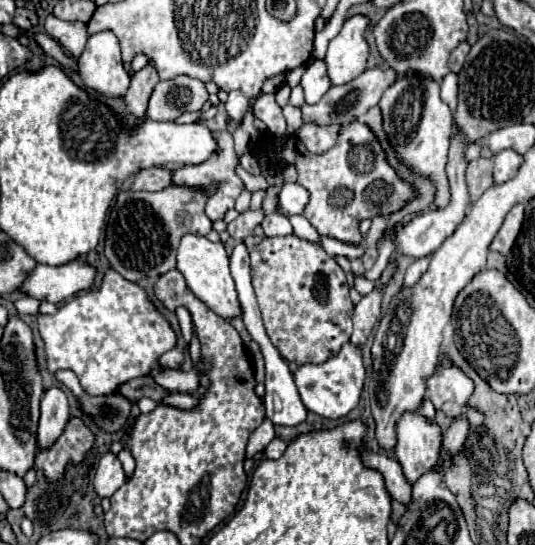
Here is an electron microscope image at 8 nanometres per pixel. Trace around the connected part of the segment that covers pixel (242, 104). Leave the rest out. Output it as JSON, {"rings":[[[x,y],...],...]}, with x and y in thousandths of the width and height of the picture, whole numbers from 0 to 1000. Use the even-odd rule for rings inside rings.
{"rings":[[[428,169],[428,180],[421,187],[421,202],[439,224],[454,224],[462,198],[465,198],[465,183],[450,169]]]}

